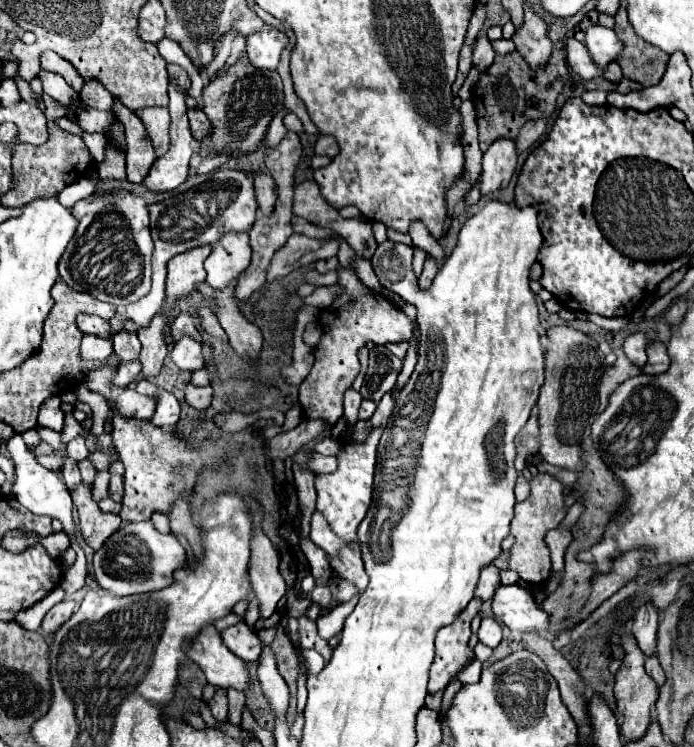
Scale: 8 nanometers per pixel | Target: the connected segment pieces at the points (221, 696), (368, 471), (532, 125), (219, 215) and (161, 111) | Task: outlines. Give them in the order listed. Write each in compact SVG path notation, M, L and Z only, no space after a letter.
M219 689L211 704L209 704L211 713L220 722L225 721L225 718L228 714L228 699L224 689Z
M373 428L367 442L345 442L343 452L339 454L339 468L333 474L319 474L315 476L315 488L317 488L317 510L325 516L331 530L347 540L357 540L357 526L365 518L365 512L371 504L371 492L375 472L375 454L377 454L377 442L383 434L383 428Z
M543 118L539 120L531 120L529 124L525 124L525 128L519 132L519 136L515 138L515 144L517 144L517 152L525 152L529 150L547 130L547 122Z
M217 170L207 186L191 188L187 192L179 192L171 198L165 198L161 202L155 202L149 206L151 216L151 236L155 242L155 254L153 254L153 286L147 296L136 302L127 304L125 314L137 324L149 324L157 308L161 308L163 290L165 290L165 278L167 278L167 262L187 252L189 248L199 246L213 246L221 240L221 236L229 232L249 232L249 228L255 222L257 202L253 196L253 178L247 172L237 170Z
M143 108L141 112L137 112L137 116L143 120L145 128L149 130L149 136L153 140L157 156L163 156L171 146L171 138L169 138L171 116L169 116L169 110L167 108Z

